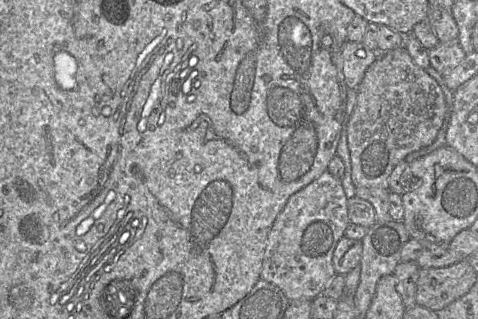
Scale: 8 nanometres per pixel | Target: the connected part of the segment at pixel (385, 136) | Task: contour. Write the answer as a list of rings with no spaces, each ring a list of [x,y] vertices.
[[[404,45],[378,53],[356,90],[357,98],[347,127],[351,179],[355,187],[388,188],[394,167],[408,154],[434,142],[446,112],[444,94],[436,80],[413,62]]]

